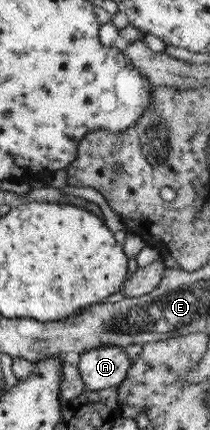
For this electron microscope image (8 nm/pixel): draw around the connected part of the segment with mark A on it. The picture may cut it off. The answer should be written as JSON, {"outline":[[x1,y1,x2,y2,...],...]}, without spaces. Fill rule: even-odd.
{"outline":[[102,345,83,351,73,361,83,389,90,392,109,388,117,390,131,365,124,348,114,345]]}

